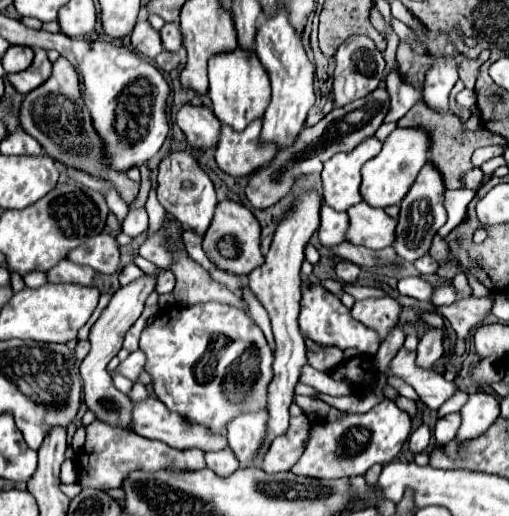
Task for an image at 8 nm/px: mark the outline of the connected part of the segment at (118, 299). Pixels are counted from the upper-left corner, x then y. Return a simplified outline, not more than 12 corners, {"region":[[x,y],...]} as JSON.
{"region":[[157,277],[121,287],[91,327],[83,399],[103,423],[131,429],[131,399],[107,363],[139,319]]}

